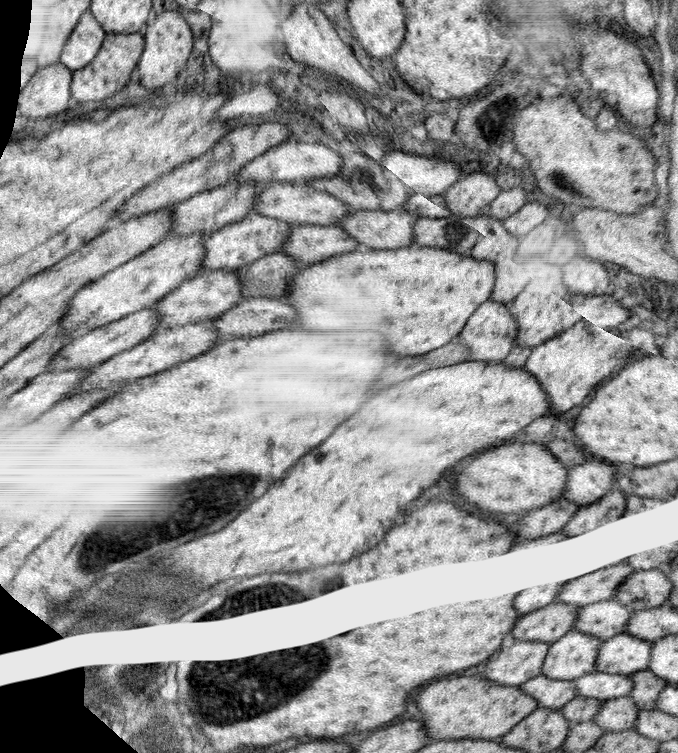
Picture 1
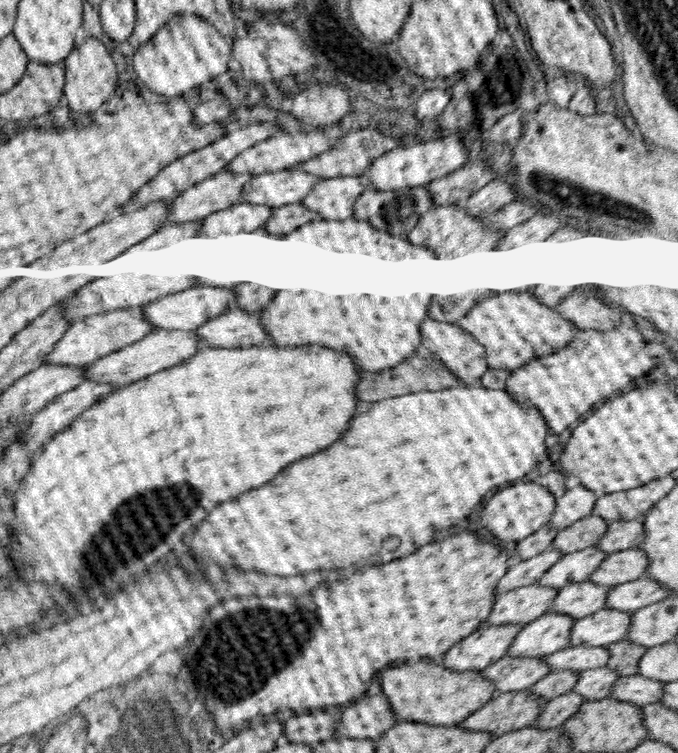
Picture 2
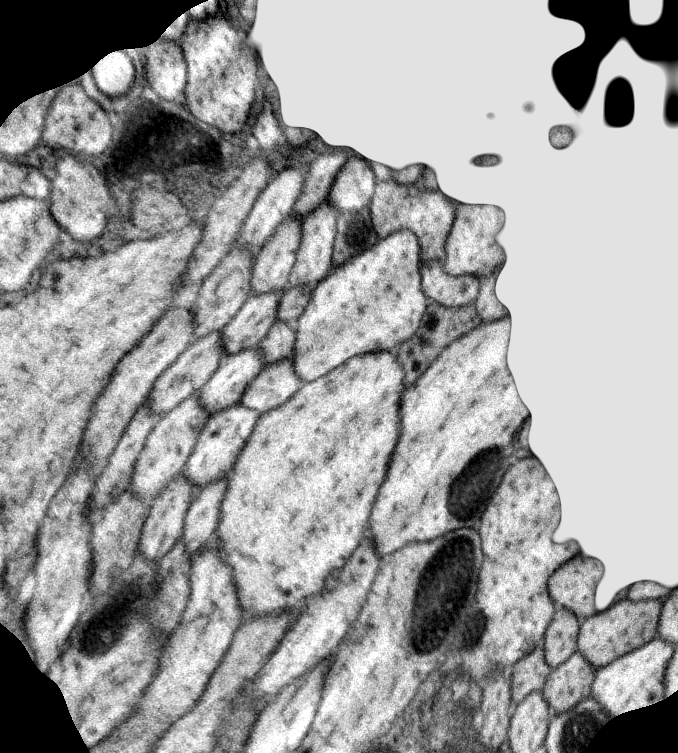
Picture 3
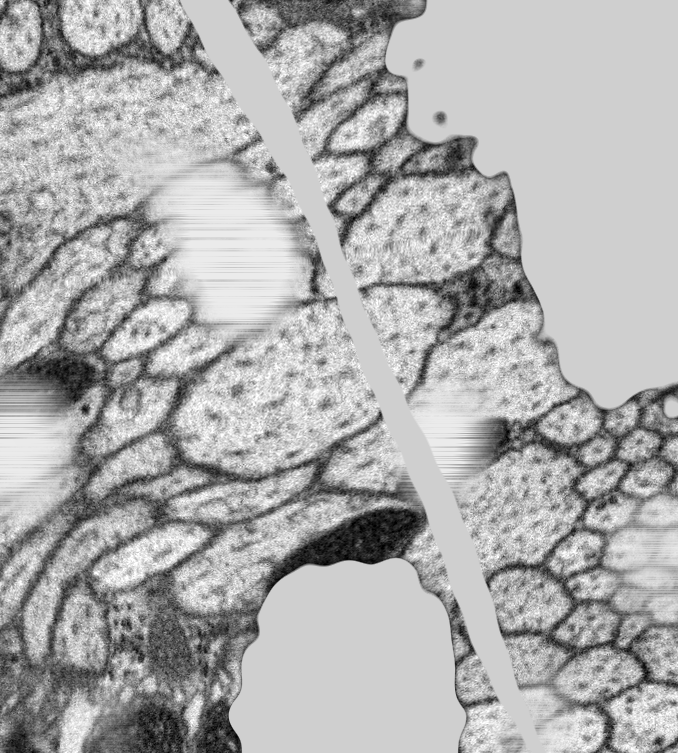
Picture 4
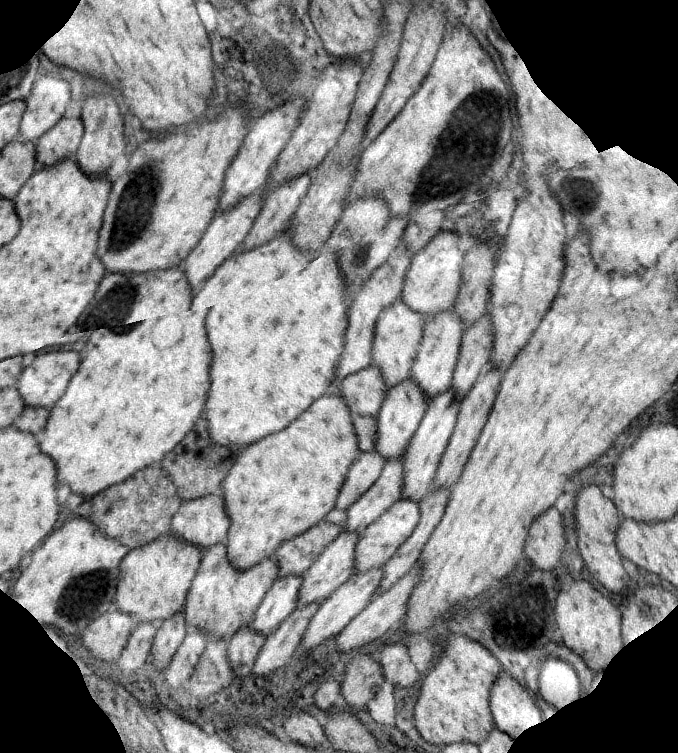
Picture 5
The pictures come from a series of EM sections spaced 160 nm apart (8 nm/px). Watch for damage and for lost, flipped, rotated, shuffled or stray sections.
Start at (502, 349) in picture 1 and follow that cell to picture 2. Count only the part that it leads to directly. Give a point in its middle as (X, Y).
(452, 348)

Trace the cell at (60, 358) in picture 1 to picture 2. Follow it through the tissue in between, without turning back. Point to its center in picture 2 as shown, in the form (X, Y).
(97, 335)

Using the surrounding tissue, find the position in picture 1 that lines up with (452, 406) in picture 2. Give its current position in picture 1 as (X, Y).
(489, 369)

